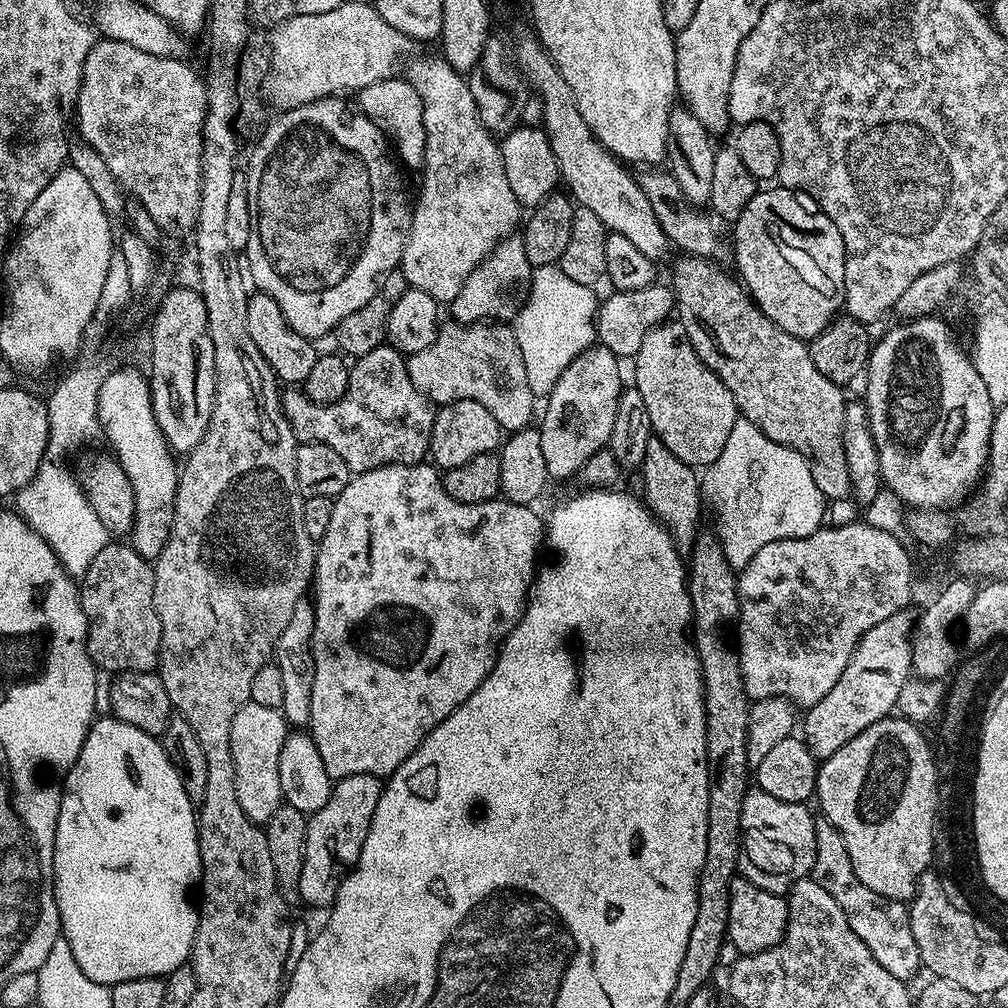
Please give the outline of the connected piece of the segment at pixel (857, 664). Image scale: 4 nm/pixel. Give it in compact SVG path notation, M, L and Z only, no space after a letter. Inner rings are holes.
M908 610L899 612L886 618L886 622L878 622L874 630L866 630L850 662L846 662L842 678L834 682L834 690L830 690L830 694L826 694L822 702L803 713L802 739L817 761L823 762L830 758L830 754L834 754L834 750L842 750L842 746L846 746L850 738L858 738L858 734L862 734L866 726L874 726L874 722L883 720L896 708L904 684L913 675L914 616L910 613Z

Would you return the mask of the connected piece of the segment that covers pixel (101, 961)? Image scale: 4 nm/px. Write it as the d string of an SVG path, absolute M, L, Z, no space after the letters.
M111 714L102 716L93 719L92 727L88 729L86 738L82 742L82 750L76 761L68 767L68 775L62 781L60 809L54 838L52 878L56 885L62 938L70 942L74 962L82 966L82 974L86 974L86 978L111 986L118 982L130 982L134 978L150 978L151 976L166 978L174 969L185 967L189 963L196 937L198 908L193 897L192 900L188 897L188 891L191 890L195 880L197 883L201 879L202 869L200 867L198 812L193 800L186 794L186 786L182 786L182 778L170 762L163 743L157 737L138 730L138 726L130 726L126 722L117 720Z

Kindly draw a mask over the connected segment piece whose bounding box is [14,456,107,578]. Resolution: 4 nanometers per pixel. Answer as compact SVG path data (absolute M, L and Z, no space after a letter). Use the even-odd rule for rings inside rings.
M46 456L39 464L38 474L26 487L15 493L14 501L22 514L23 520L29 527L35 529L44 541L54 550L60 564L73 578L82 578L89 568L89 563L94 560L104 549L106 544L92 532L92 516L84 520L84 504L76 508L76 496L72 496L72 484L78 478L71 473L65 464L61 468L52 468L58 460L54 456Z

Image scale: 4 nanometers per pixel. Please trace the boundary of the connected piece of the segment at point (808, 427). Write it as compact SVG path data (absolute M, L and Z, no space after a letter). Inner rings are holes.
M684 254L679 258L681 260L677 262L670 279L676 298L675 311L678 313L678 323L686 330L686 338L690 346L694 346L698 358L702 358L706 367L722 378L726 390L730 390L734 398L737 413L743 419L754 422L754 426L758 426L766 438L804 456L812 471L814 486L822 490L825 498L832 501L840 500L844 495L847 497L851 493L852 483L846 466L846 450L842 450L845 389L830 382L826 374L818 371L805 341L794 338L794 334L786 334L786 330L762 314L743 283L731 271L728 273L720 268L724 266L706 256Z

